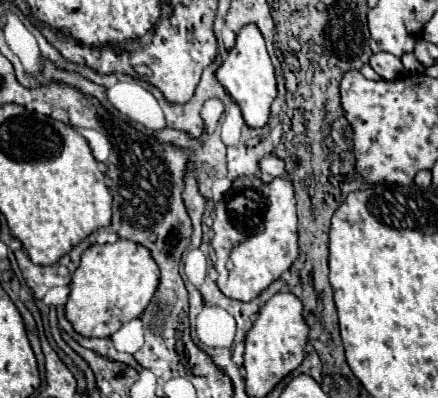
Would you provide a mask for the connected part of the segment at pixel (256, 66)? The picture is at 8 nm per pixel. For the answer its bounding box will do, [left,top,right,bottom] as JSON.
[216,23,276,127]

